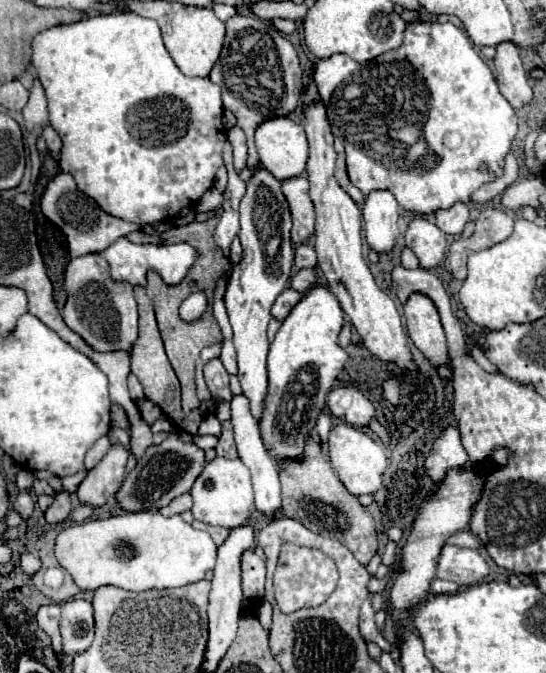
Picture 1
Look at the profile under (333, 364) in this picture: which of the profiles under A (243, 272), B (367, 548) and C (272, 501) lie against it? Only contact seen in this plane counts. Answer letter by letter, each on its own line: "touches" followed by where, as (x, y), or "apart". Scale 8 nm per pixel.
A: touches (267, 381)
B: touches (296, 459)
C: touches (263, 443)

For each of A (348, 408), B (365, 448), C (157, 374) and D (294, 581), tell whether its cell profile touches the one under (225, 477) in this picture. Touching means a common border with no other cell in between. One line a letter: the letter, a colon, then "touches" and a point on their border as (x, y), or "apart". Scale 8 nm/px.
A: apart
B: apart
C: apart
D: apart

